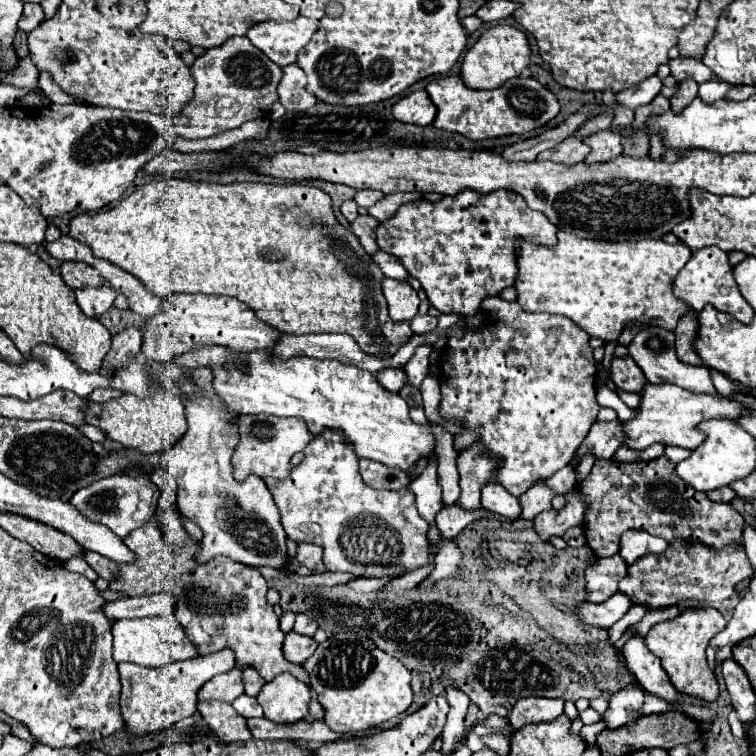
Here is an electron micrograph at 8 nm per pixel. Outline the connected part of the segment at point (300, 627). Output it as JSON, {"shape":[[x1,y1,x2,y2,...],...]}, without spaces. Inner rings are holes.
{"shape":[[297,614,297,622,295,622,295,628,293,628,297,634,303,634,303,636,315,636,317,632,317,626,313,620,309,620,305,614]]}

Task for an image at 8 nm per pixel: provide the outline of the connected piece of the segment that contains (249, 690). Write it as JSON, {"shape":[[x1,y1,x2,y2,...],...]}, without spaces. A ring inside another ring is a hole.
{"shape":[[253,668,243,670,243,682,245,682,245,694,249,696,257,696,265,684,265,680]]}

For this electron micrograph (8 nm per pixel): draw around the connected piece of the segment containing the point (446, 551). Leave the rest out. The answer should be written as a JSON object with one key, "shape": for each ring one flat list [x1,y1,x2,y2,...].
{"shape":[[437,526,429,528,429,542,437,544,439,552,435,556,437,566,435,566,433,574,427,580,423,580,423,586,431,586,431,582,451,576,453,572,459,570,459,564,461,564,461,550,457,548,457,544,453,540,441,540]]}

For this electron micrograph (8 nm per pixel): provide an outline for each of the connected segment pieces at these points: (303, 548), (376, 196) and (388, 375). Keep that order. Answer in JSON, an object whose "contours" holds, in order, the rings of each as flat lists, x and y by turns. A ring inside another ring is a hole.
{"contours":[[[305,542,297,544,297,554,295,554,297,562,303,564,303,566,307,566,309,570,313,570,315,574,325,572,321,556,323,556,323,550,317,544,305,544]],[[361,190,361,192,355,194,355,202,357,202,359,206,363,206,363,208,373,206,373,204,379,202,381,198,383,198,383,194,377,192,377,190]],[[385,368,377,374,377,380,383,388,389,392,399,392,403,386,407,386,407,374,401,368]]]}

